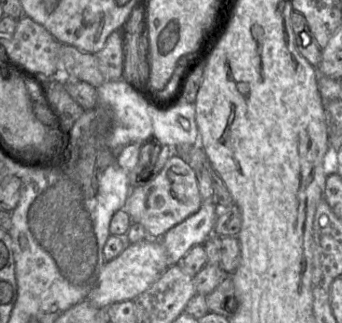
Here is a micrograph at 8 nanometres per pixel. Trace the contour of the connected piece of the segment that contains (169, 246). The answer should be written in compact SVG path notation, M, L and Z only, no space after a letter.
M213 197L213 199L203 201L202 206L196 213L171 228L166 234L163 235L162 238L159 239L167 250L170 266L179 264L192 247L196 245L203 245L206 242L209 236L213 233L217 216L218 207L214 202Z

